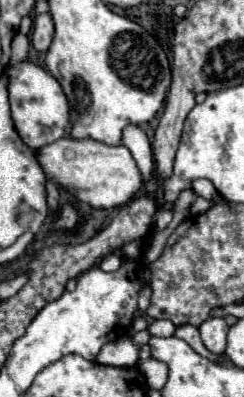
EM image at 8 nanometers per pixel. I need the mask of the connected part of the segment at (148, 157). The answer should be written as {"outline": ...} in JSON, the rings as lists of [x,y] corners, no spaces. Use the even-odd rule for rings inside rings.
{"outline":[[[128,124],[122,132],[122,146],[126,146],[132,152],[132,158],[136,160],[144,182],[146,182],[146,192],[150,192],[150,188],[158,188],[158,184],[154,184],[154,180],[150,180],[150,172],[154,172],[154,162],[152,162],[152,148],[148,142],[148,136],[144,134],[144,130],[136,124]]]}

